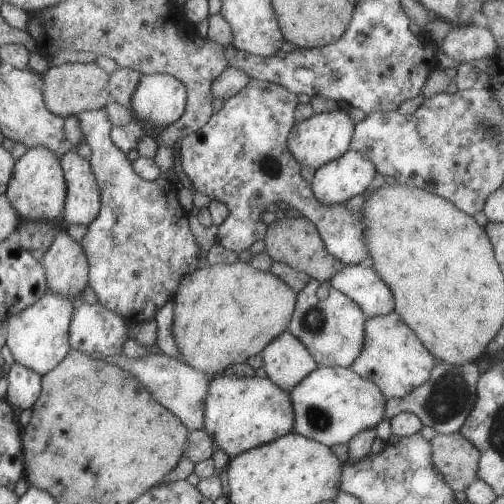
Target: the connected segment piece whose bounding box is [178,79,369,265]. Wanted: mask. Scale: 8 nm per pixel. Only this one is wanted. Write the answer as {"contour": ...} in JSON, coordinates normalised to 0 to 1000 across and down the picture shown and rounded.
{"contour":[[[496,157],[492,167],[442,202],[440,214],[417,232],[409,250],[395,254],[357,278],[357,337],[377,357],[381,377],[411,385],[419,397],[442,401],[454,413],[448,437],[433,448],[431,480],[454,498],[470,502],[496,492],[506,480],[524,476],[532,446],[516,427],[540,401],[565,401],[591,415],[611,437],[629,448],[631,460],[655,504],[677,516],[683,526],[712,526],[732,508],[724,482],[724,446],[720,421],[694,419],[683,405],[645,407],[631,401],[617,363],[597,347],[597,325],[579,310],[569,274],[579,252],[589,244],[585,214],[593,204],[591,188],[567,173],[532,161]]]}

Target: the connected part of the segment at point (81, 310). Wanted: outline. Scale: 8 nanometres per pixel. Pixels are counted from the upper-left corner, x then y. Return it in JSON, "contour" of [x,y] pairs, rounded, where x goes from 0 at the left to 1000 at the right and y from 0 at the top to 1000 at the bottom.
{"contour":[[[153,601],[139,651],[137,685],[171,702],[232,704],[254,673],[256,641],[202,601]]]}

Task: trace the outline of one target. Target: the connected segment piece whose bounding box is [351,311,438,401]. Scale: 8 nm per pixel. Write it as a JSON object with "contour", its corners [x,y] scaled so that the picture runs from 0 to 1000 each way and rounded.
{"contour":[[[786,617],[768,625],[728,629],[724,661],[718,698],[696,732],[718,750],[742,756],[766,796],[776,790],[804,788],[825,768],[849,758],[869,714]]]}

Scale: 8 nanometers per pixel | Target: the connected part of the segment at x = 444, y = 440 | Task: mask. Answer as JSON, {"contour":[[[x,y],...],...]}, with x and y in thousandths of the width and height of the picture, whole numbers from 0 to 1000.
{"contour":[[[911,857],[855,873],[857,917],[889,964],[913,986],[948,948],[952,895]]]}

